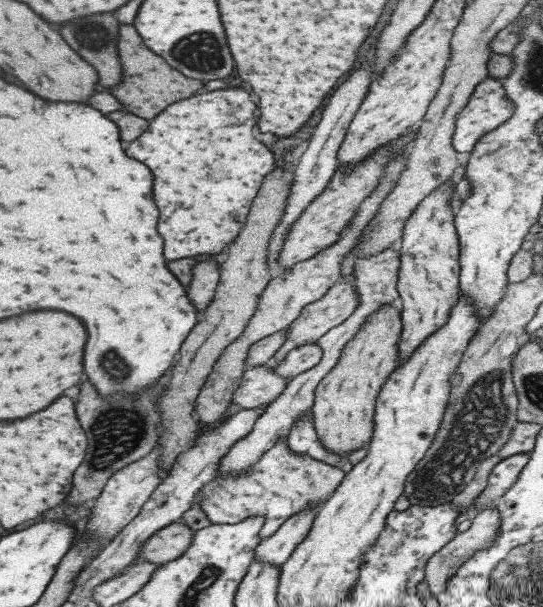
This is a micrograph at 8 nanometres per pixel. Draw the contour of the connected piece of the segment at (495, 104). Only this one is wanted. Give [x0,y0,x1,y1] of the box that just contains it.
[452,77,514,152]

